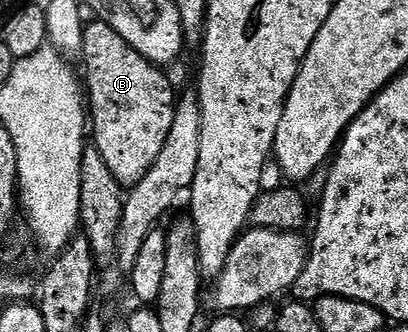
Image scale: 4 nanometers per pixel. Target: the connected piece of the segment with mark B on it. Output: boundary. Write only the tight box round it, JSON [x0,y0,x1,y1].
[84,19,177,166]

